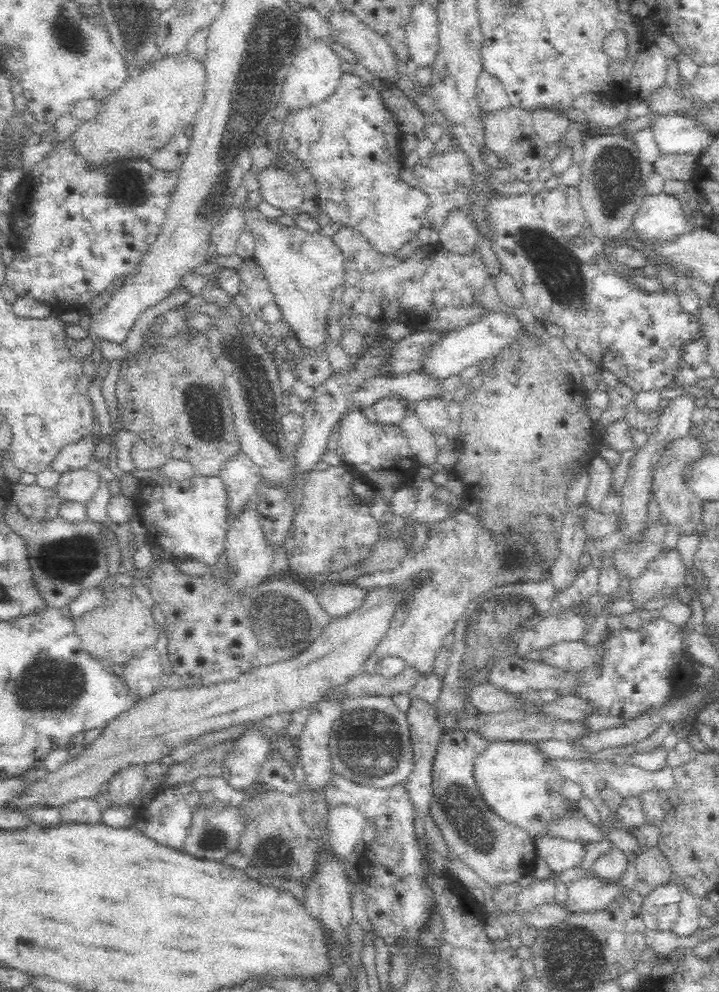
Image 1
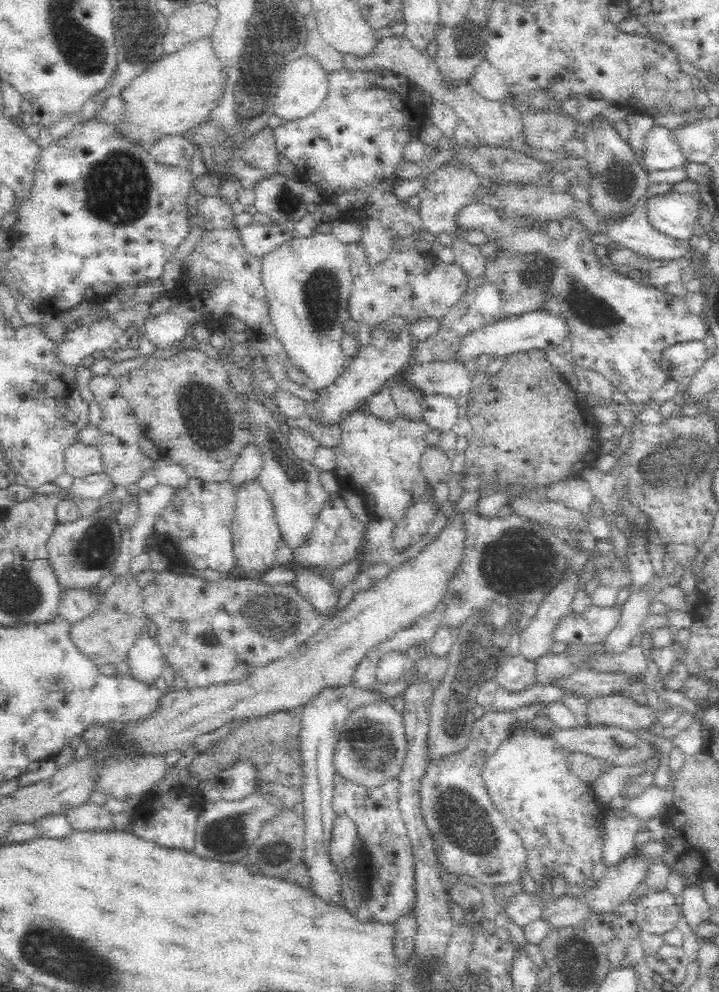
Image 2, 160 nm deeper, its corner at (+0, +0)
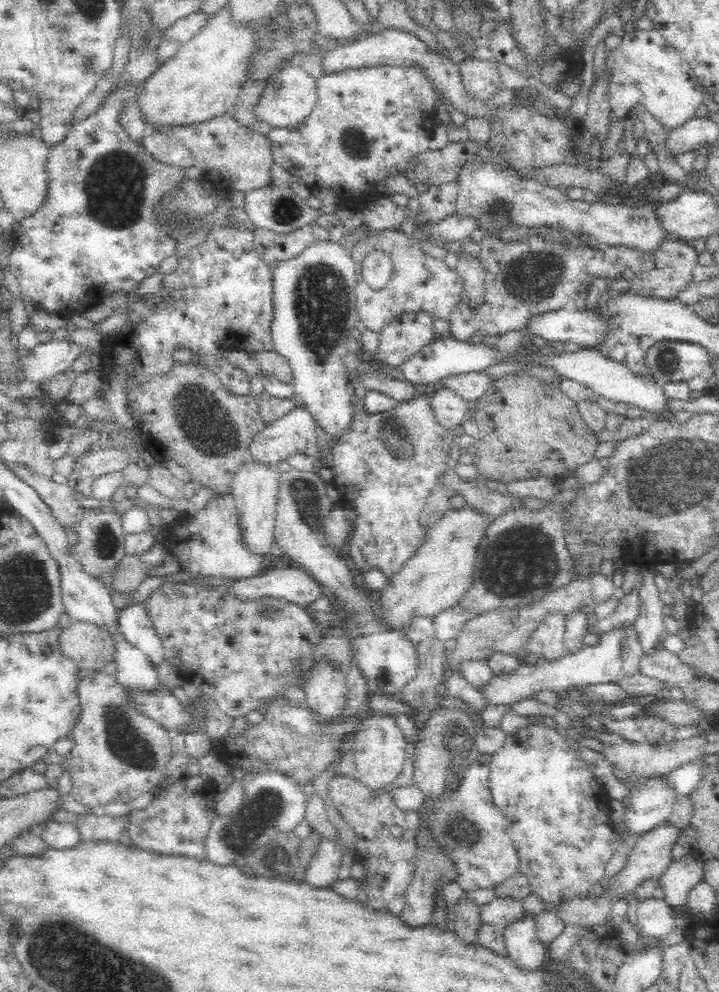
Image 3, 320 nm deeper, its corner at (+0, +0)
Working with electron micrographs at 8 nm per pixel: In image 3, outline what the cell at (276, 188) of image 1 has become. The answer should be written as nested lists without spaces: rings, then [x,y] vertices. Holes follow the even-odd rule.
[[[276,184],[245,193],[244,208],[255,226],[279,233],[296,230],[320,213],[291,188],[280,188]]]

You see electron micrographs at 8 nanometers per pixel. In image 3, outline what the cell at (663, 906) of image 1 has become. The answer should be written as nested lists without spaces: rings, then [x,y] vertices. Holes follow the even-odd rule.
[[[652,896],[639,900],[636,912],[638,928],[644,936],[661,940],[680,925],[675,910],[665,899]]]

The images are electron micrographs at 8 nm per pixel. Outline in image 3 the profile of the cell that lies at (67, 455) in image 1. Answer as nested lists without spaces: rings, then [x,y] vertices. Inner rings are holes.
[[[88,448],[80,454],[68,474],[68,484],[84,495],[90,496],[90,484],[99,476],[122,470],[127,464],[127,456],[116,450]]]

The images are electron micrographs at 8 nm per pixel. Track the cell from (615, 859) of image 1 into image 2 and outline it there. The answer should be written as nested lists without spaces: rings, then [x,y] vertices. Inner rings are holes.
[[[605,810],[602,859],[606,869],[614,868],[632,856],[634,849],[633,837],[638,833],[640,820],[626,814],[620,817],[614,812]]]

